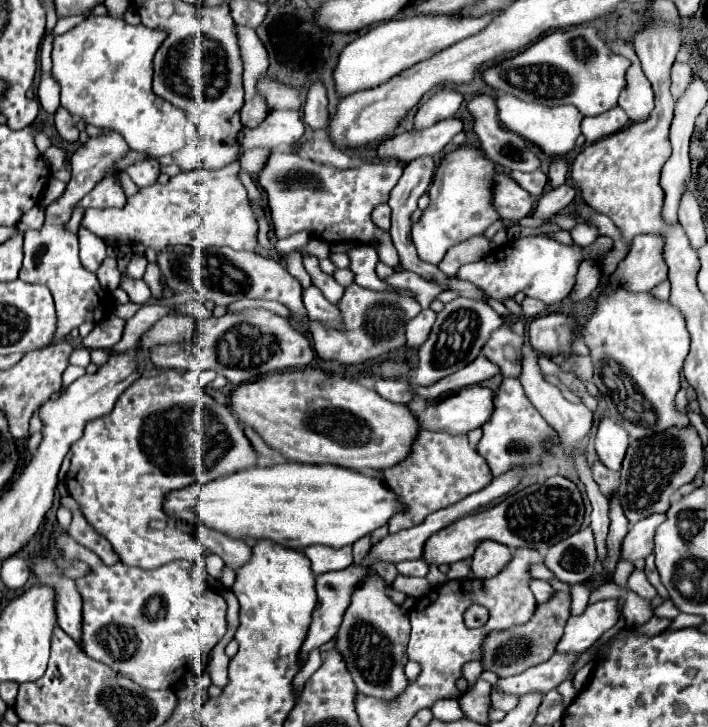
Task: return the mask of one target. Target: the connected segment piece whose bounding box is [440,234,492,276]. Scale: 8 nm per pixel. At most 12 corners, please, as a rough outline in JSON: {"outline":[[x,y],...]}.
{"outline":[[484,234],[452,246],[440,270],[448,276],[490,252]]}

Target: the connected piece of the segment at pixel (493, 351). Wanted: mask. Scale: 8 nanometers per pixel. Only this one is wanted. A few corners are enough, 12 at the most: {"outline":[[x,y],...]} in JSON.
{"outline":[[508,324],[492,332],[482,354],[500,366],[504,376],[520,372],[524,336]]}

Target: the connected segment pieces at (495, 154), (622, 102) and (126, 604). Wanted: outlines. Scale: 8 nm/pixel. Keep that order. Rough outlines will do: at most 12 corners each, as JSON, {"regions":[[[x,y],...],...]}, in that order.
{"regions":[[[492,96],[468,102],[486,156],[502,170],[534,172],[538,156],[502,128]],[[632,44],[616,52],[632,60],[618,106],[632,122],[644,122],[654,108]],[[68,532],[88,658],[174,688],[228,628],[190,562],[106,566]]]}

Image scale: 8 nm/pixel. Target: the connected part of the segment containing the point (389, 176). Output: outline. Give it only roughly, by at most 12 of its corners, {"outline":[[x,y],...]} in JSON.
{"outline":[[272,152],[258,184],[278,238],[308,230],[328,244],[380,240],[370,214],[400,162],[338,170]]}

